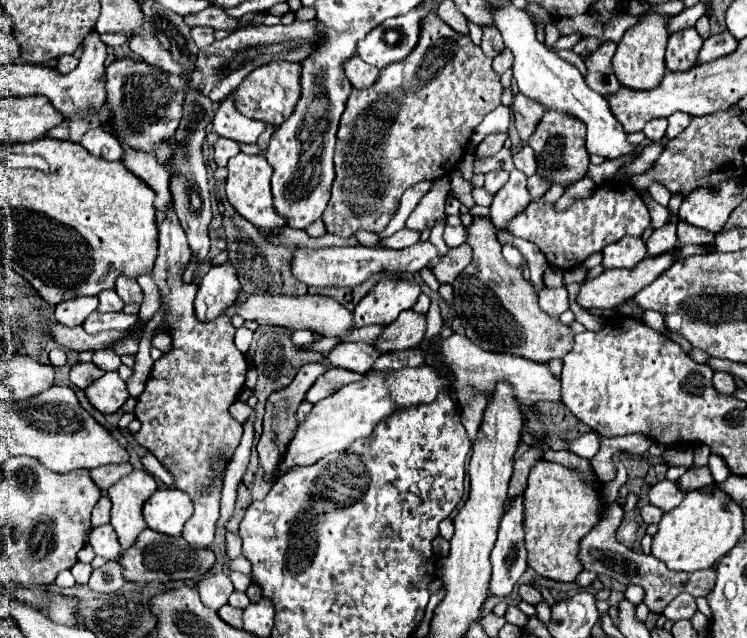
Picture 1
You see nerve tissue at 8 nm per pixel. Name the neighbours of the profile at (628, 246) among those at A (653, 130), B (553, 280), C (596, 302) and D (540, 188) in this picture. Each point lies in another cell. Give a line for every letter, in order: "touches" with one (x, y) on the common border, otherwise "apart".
A: apart
B: apart
C: touches (627, 268)
D: apart

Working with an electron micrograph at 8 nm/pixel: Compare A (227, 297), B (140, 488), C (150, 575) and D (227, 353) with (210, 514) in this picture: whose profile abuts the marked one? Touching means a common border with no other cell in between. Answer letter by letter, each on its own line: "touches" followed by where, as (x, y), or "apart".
A: apart
B: apart
C: touches (192, 546)
D: touches (207, 489)

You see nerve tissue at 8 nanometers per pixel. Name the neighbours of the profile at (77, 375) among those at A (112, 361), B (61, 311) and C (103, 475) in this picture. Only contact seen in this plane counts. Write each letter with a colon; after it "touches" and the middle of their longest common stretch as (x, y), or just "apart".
A: touches (98, 366)
B: apart
C: apart

